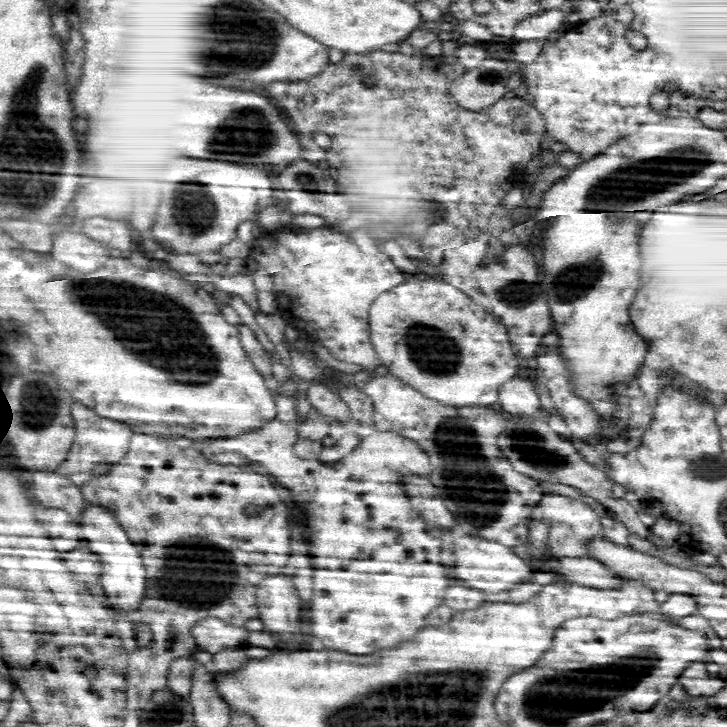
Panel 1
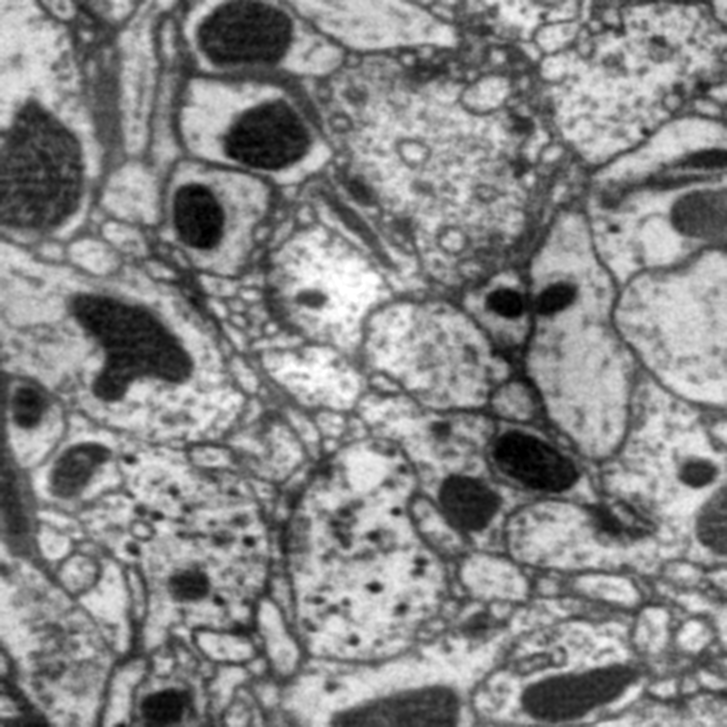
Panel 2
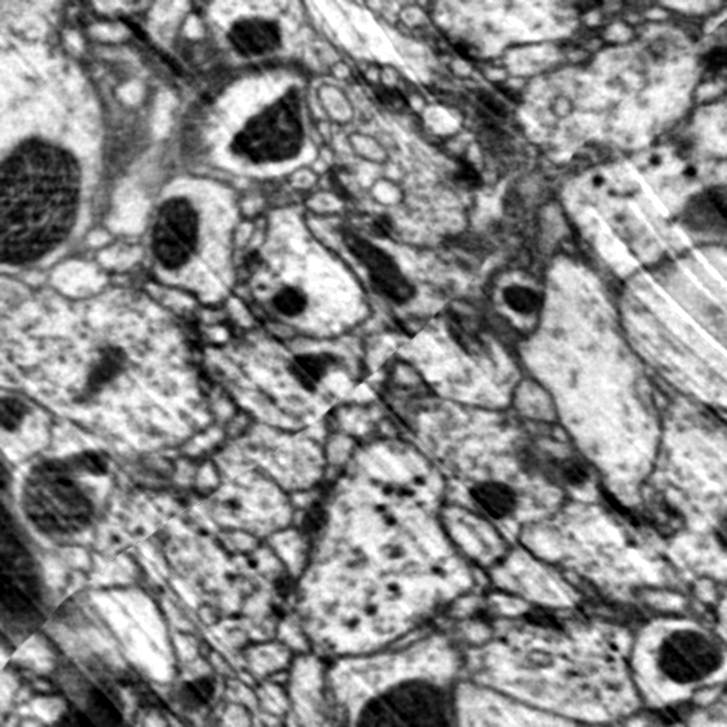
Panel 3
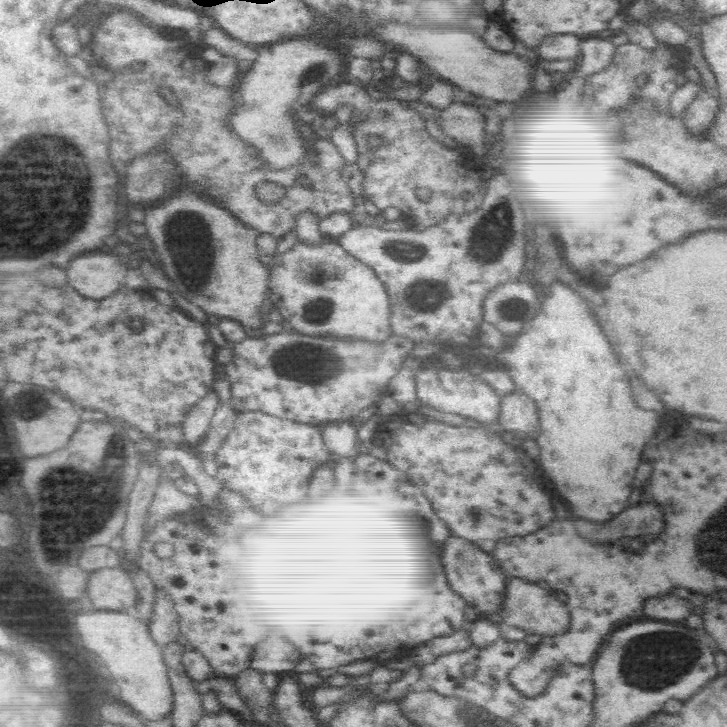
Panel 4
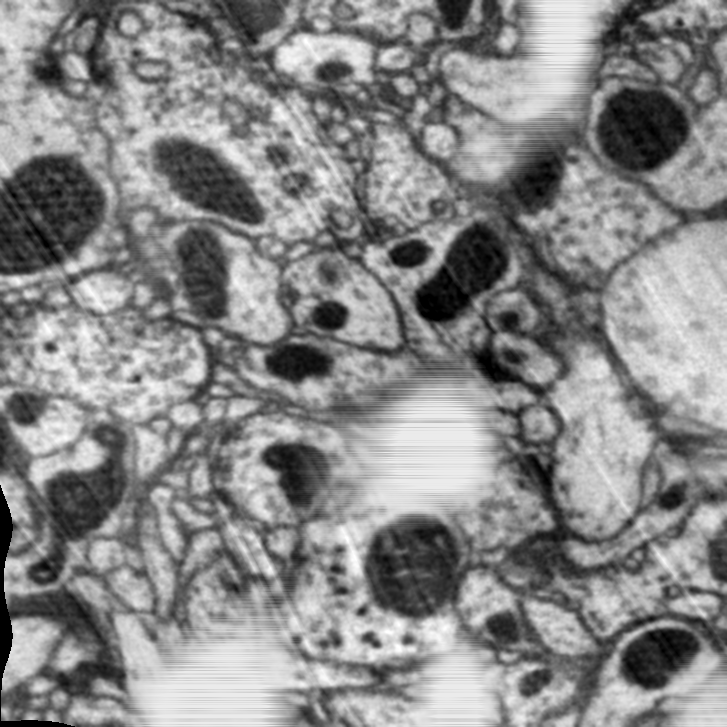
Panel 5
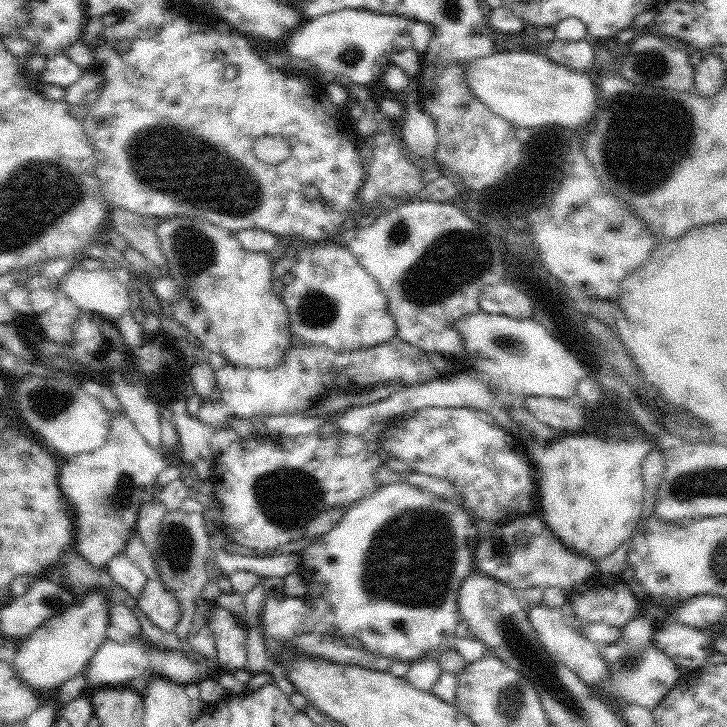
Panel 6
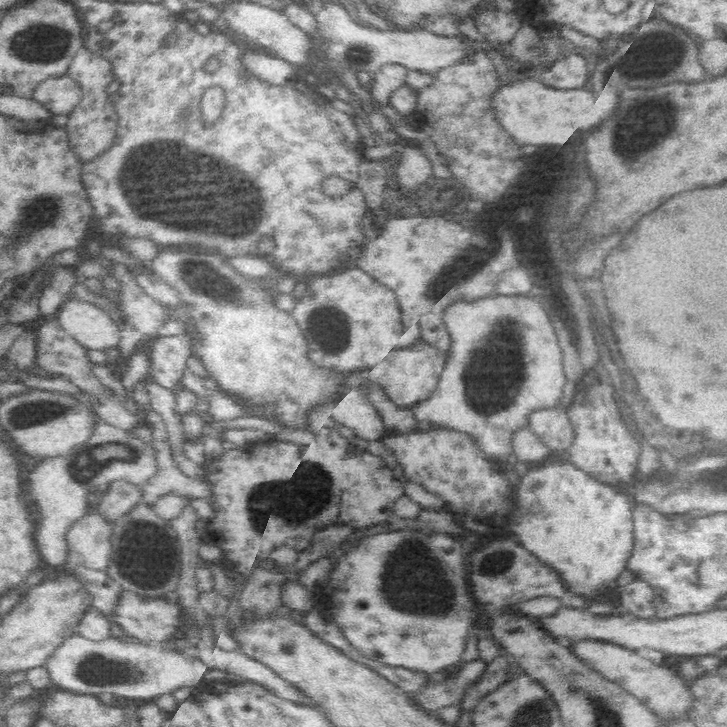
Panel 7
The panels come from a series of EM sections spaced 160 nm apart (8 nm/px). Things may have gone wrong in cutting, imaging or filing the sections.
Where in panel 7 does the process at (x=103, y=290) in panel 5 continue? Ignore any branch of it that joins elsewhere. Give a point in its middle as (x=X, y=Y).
(x=96, y=332)

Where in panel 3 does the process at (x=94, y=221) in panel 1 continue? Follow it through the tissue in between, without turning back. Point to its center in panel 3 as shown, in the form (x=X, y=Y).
(x=120, y=259)

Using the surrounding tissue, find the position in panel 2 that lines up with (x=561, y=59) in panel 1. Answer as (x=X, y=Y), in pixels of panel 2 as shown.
(x=572, y=58)

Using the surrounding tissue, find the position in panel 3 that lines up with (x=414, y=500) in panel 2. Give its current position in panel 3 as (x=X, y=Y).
(x=433, y=489)

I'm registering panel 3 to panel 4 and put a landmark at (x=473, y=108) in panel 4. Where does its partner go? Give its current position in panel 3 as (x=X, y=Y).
(x=438, y=121)

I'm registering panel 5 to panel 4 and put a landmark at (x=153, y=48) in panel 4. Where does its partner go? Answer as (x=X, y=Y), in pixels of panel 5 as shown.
(x=158, y=58)

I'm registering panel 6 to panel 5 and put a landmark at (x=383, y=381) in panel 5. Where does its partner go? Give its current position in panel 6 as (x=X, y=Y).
(x=365, y=373)

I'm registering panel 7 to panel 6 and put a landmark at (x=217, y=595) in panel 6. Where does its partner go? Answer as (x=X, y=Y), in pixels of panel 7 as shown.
(x=194, y=600)

